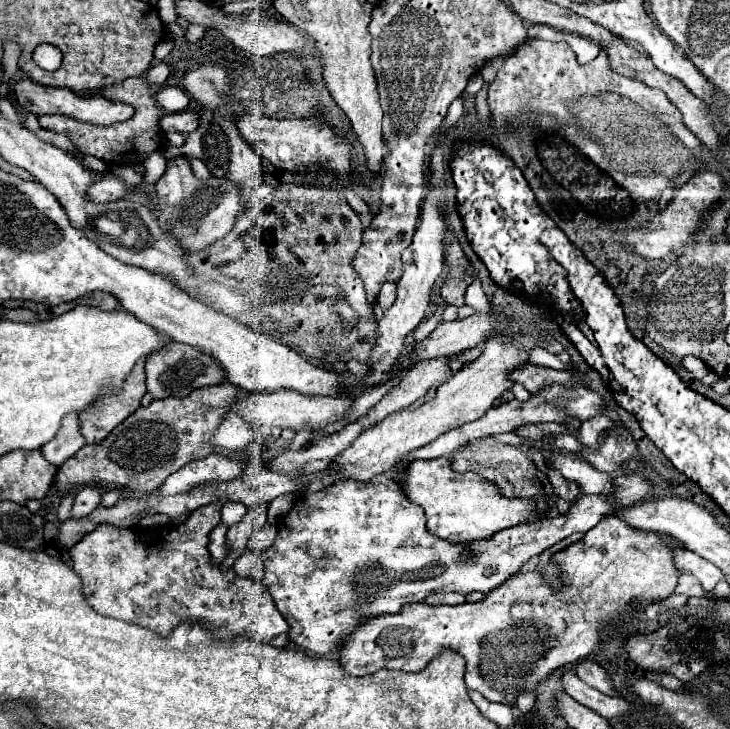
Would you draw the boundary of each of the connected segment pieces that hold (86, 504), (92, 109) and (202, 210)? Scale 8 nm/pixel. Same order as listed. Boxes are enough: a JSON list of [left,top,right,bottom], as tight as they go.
[[69,486,103,520],[13,76,133,124],[155,156,243,254]]

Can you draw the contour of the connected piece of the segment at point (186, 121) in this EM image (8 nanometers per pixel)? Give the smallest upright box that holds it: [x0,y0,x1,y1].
[159,112,197,134]

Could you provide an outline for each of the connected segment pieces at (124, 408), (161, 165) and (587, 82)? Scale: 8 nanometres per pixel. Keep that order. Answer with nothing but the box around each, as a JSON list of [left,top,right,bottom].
[[79,360,145,444],[143,151,167,184],[487,38,705,200]]

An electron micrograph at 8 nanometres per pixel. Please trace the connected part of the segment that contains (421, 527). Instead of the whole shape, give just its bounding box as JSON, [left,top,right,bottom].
[261,474,613,656]

